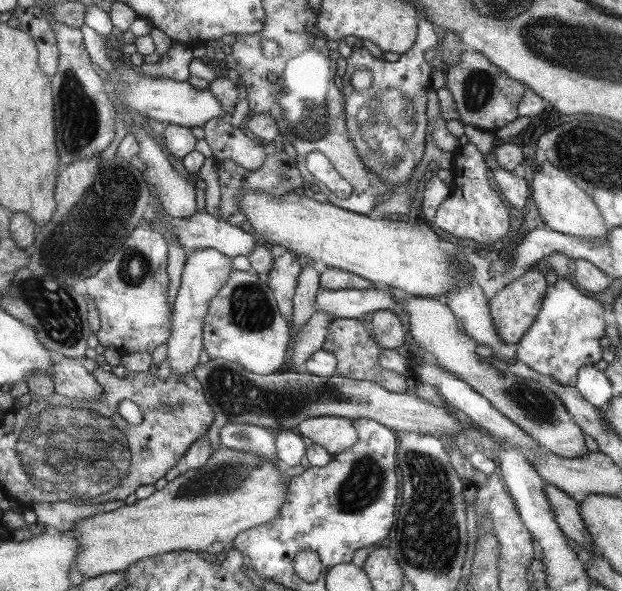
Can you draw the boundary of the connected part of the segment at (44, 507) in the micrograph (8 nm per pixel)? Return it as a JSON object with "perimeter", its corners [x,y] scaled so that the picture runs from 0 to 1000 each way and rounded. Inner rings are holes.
{"perimeter":[[[180,846],[164,853],[109,853],[109,849],[59,851],[50,863],[58,871],[58,888],[84,892],[96,904],[114,902],[116,892],[158,868],[177,866],[199,854],[199,848]]]}

